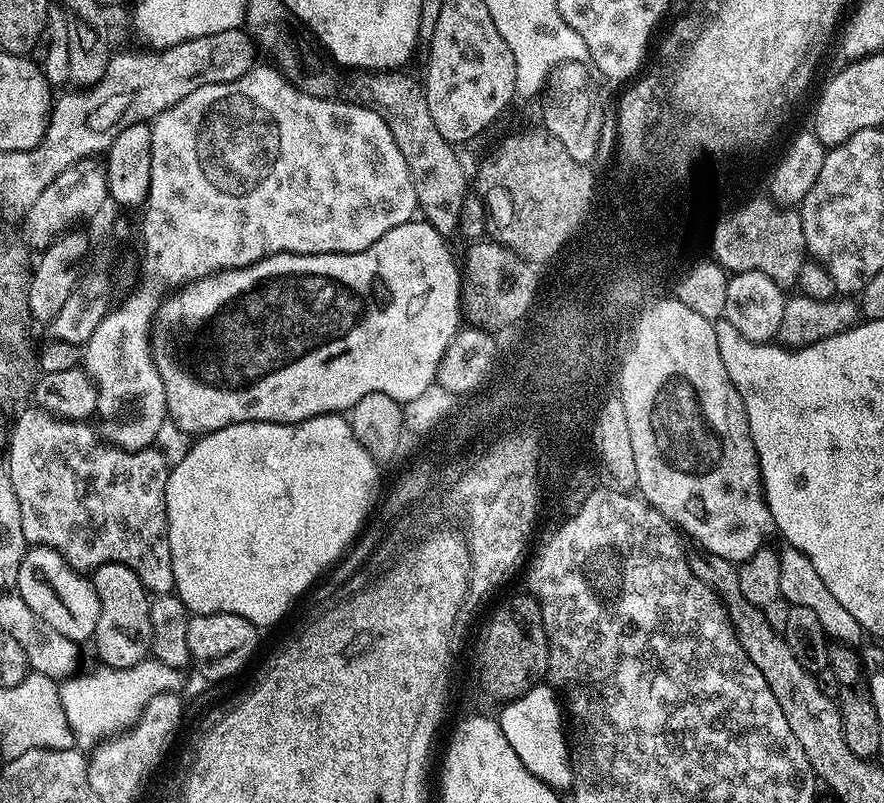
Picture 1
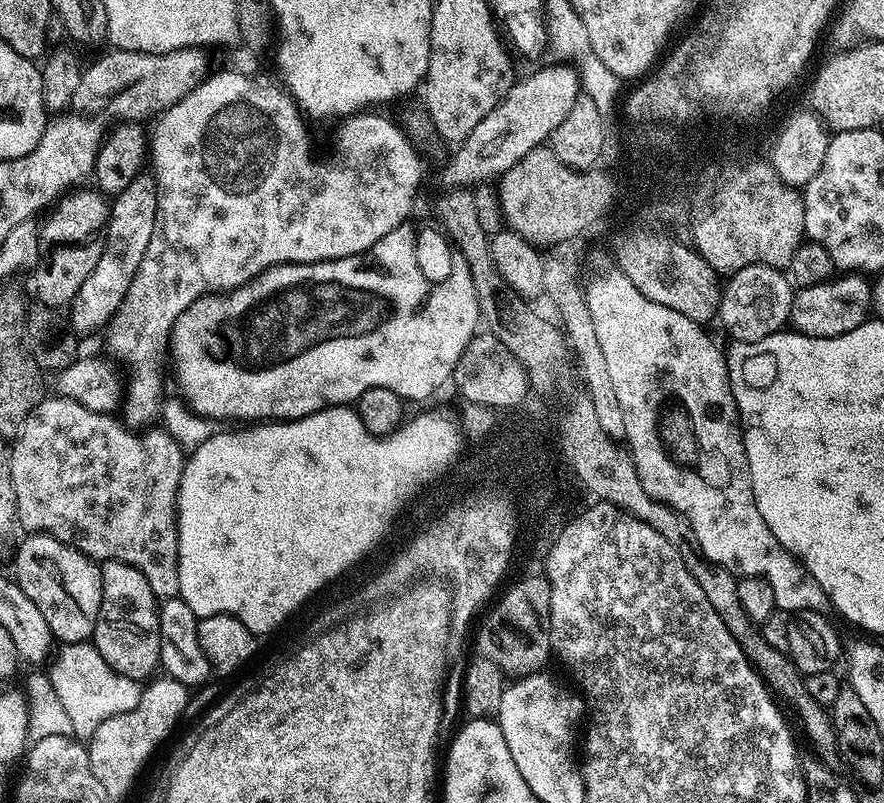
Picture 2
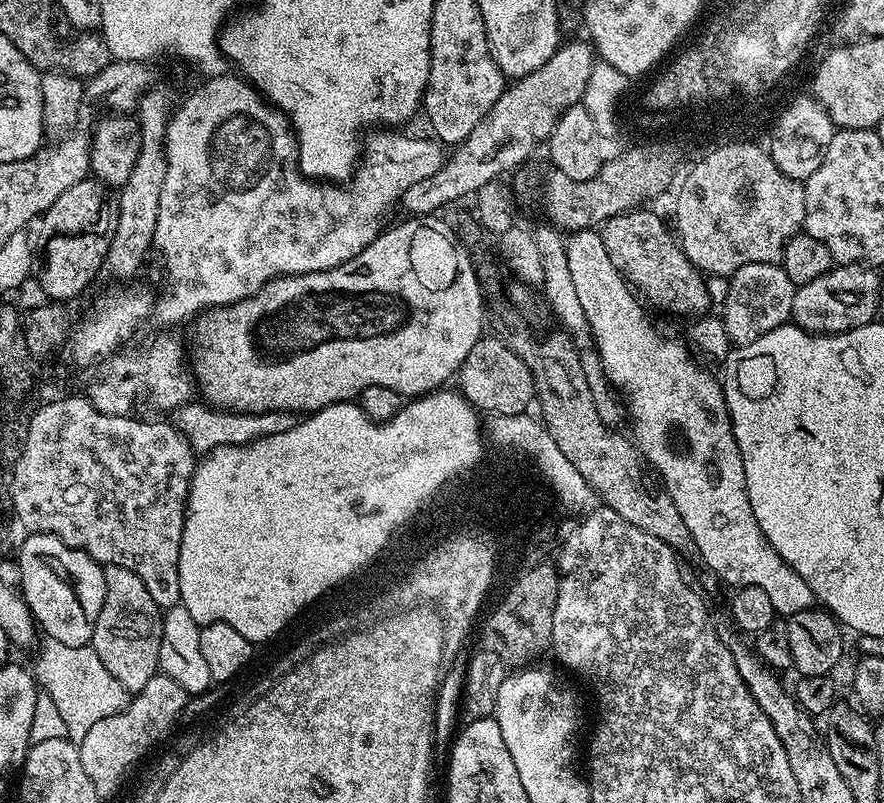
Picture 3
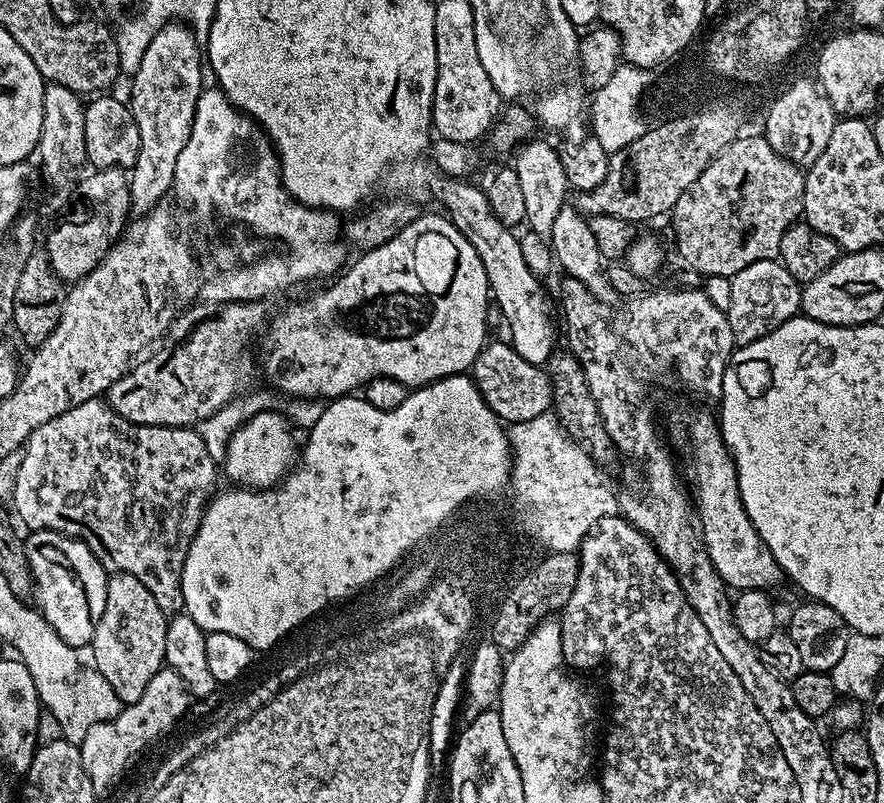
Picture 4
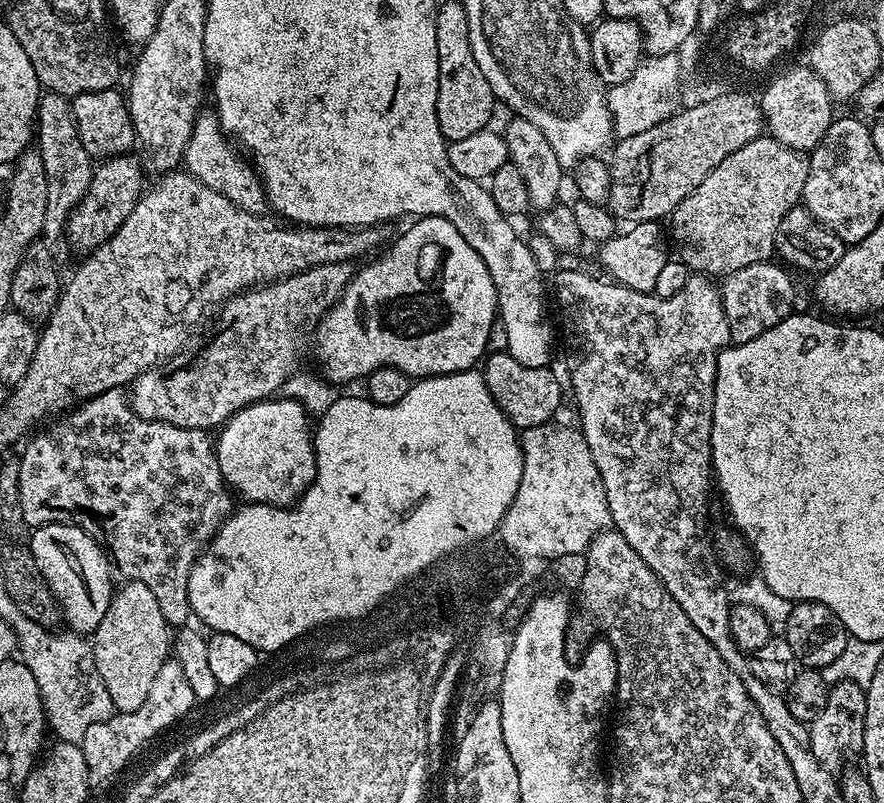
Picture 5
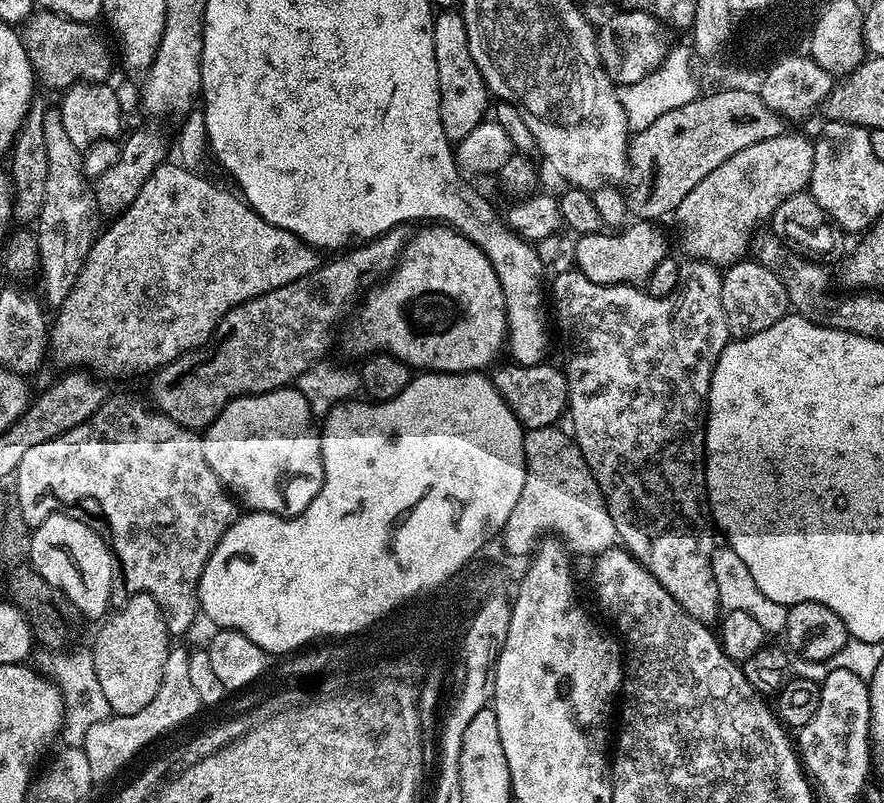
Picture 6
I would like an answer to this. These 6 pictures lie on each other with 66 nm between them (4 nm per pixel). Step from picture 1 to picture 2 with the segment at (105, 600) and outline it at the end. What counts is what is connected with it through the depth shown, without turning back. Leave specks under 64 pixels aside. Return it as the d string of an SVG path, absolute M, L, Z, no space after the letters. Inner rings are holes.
M105 560L100 564L102 578L102 606L98 610L96 628L90 640L95 644L98 654L118 674L131 680L143 681L144 676L151 677L152 671L160 665L160 604L150 582L142 570L134 570L126 562Z

